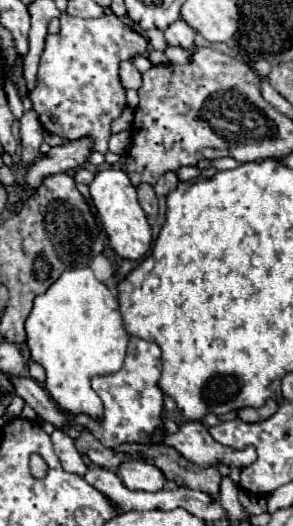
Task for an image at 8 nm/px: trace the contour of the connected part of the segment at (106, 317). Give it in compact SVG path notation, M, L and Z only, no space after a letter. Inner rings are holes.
M91 268L65 270L43 296L35 298L25 330L31 358L45 368L45 388L59 408L101 418L103 404L89 382L93 376L121 370L129 340L117 296L95 278Z

